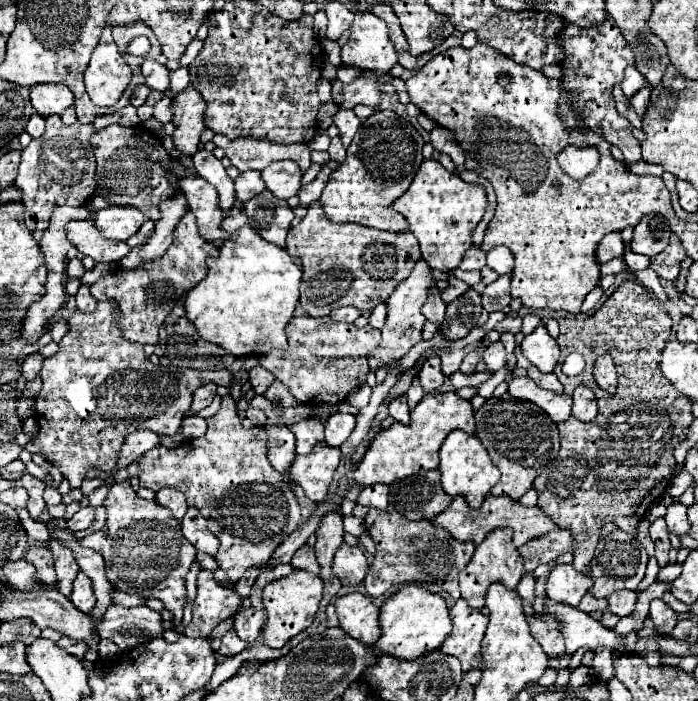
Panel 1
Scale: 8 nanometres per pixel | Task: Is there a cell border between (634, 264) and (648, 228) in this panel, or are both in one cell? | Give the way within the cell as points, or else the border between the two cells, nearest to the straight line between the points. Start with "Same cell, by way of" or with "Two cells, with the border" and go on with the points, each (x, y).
Two cells, with the border (628, 246), (629, 249), (632, 250), (632, 252), (650, 258)

